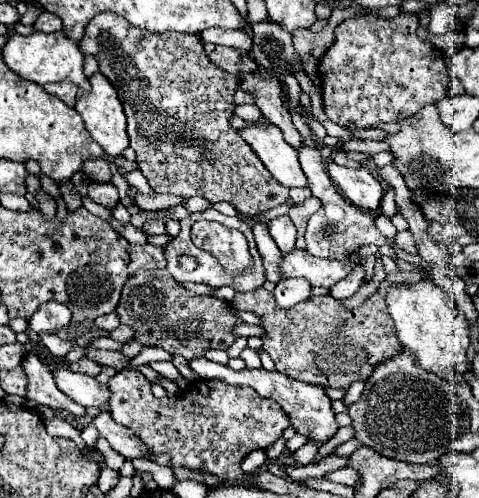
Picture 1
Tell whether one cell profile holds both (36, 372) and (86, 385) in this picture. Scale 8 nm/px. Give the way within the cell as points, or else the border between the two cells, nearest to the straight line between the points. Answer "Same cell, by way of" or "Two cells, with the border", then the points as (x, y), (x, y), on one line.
Two cells, with the border (52, 369), (56, 386), (69, 399), (72, 399), (76, 404), (86, 409)

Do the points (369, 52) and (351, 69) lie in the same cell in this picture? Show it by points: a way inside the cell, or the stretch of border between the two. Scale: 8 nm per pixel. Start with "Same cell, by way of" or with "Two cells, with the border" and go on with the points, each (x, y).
Same cell, by way of (359, 62)

